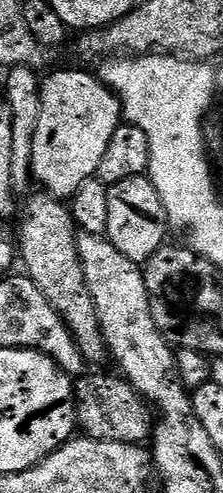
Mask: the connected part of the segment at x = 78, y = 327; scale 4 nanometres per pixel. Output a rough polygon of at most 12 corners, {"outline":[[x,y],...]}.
{"outline":[[67,202],[23,204],[18,259],[85,364],[106,359]]}

